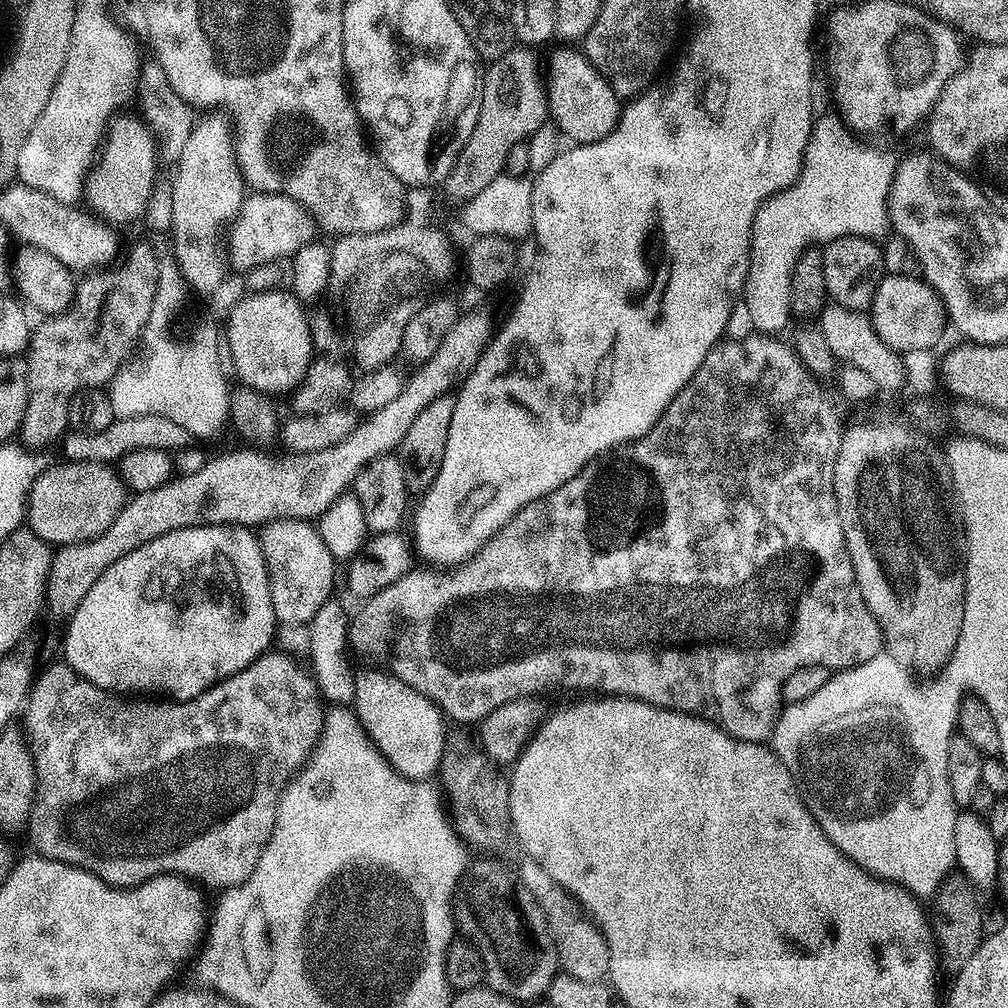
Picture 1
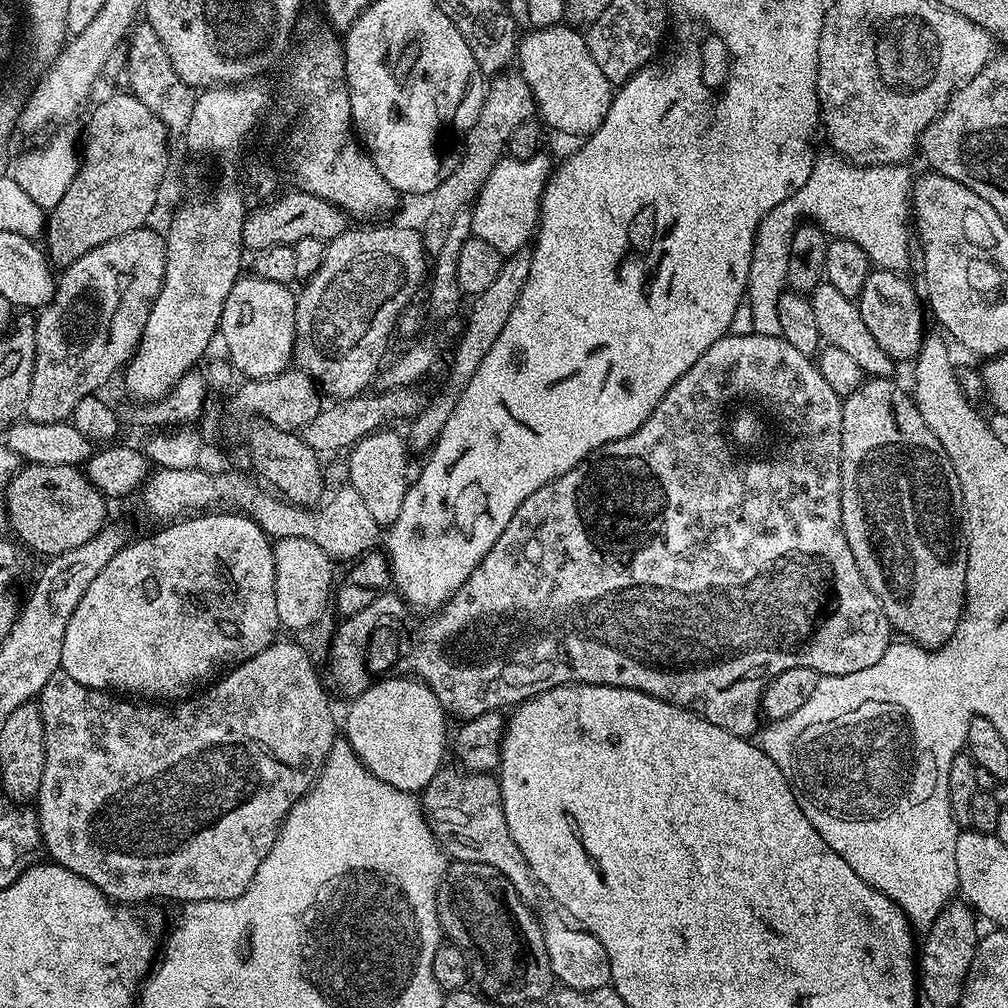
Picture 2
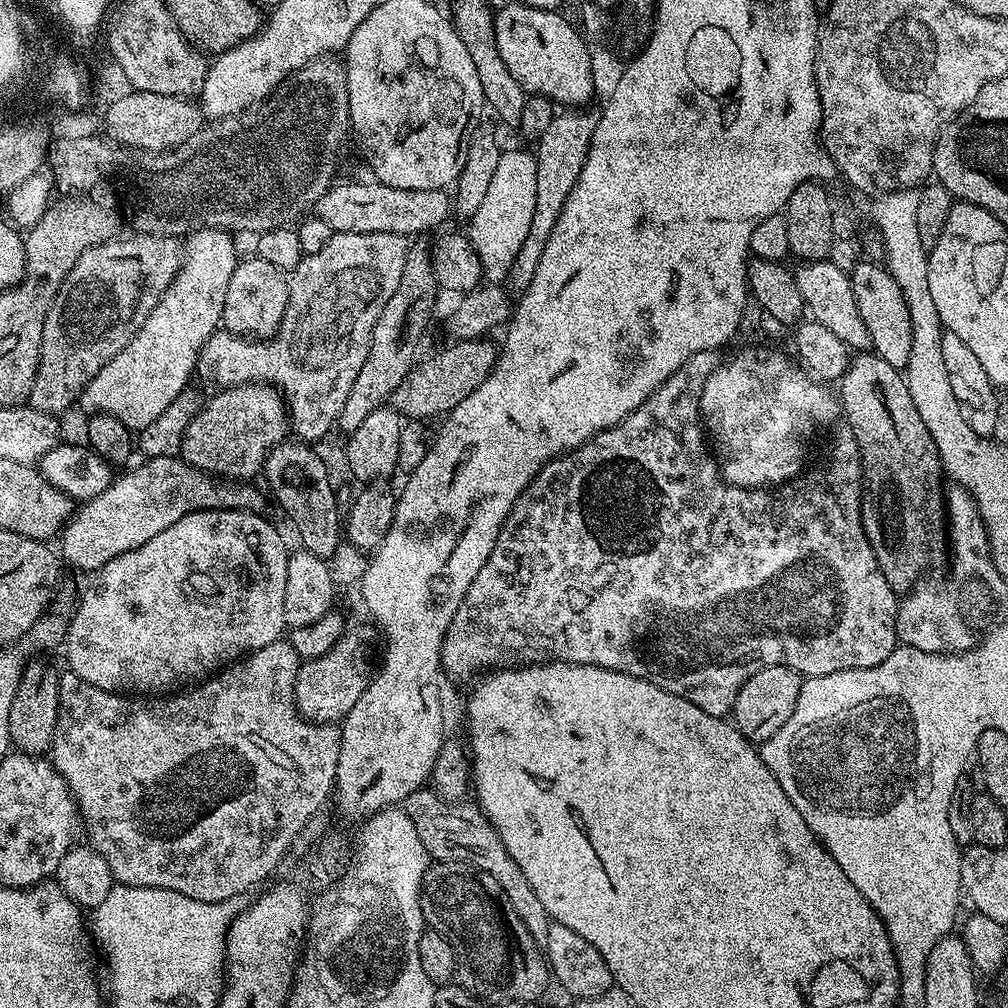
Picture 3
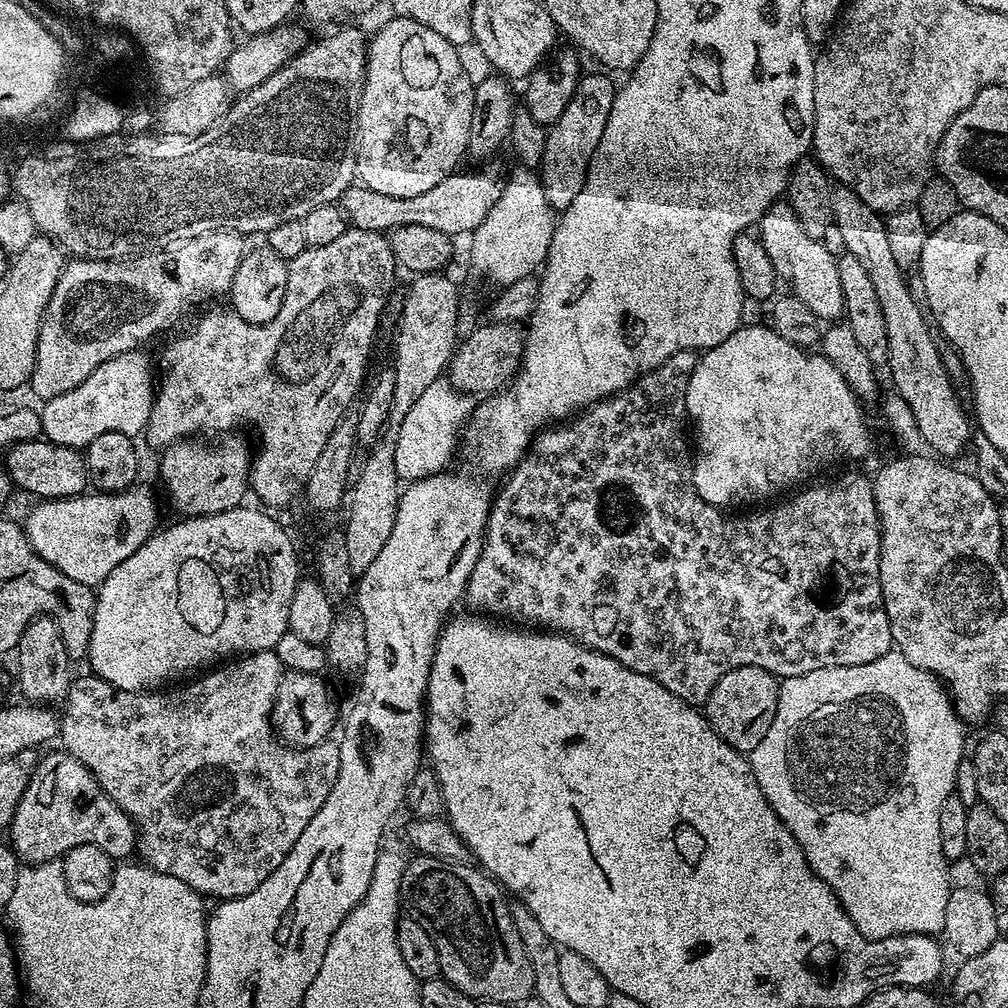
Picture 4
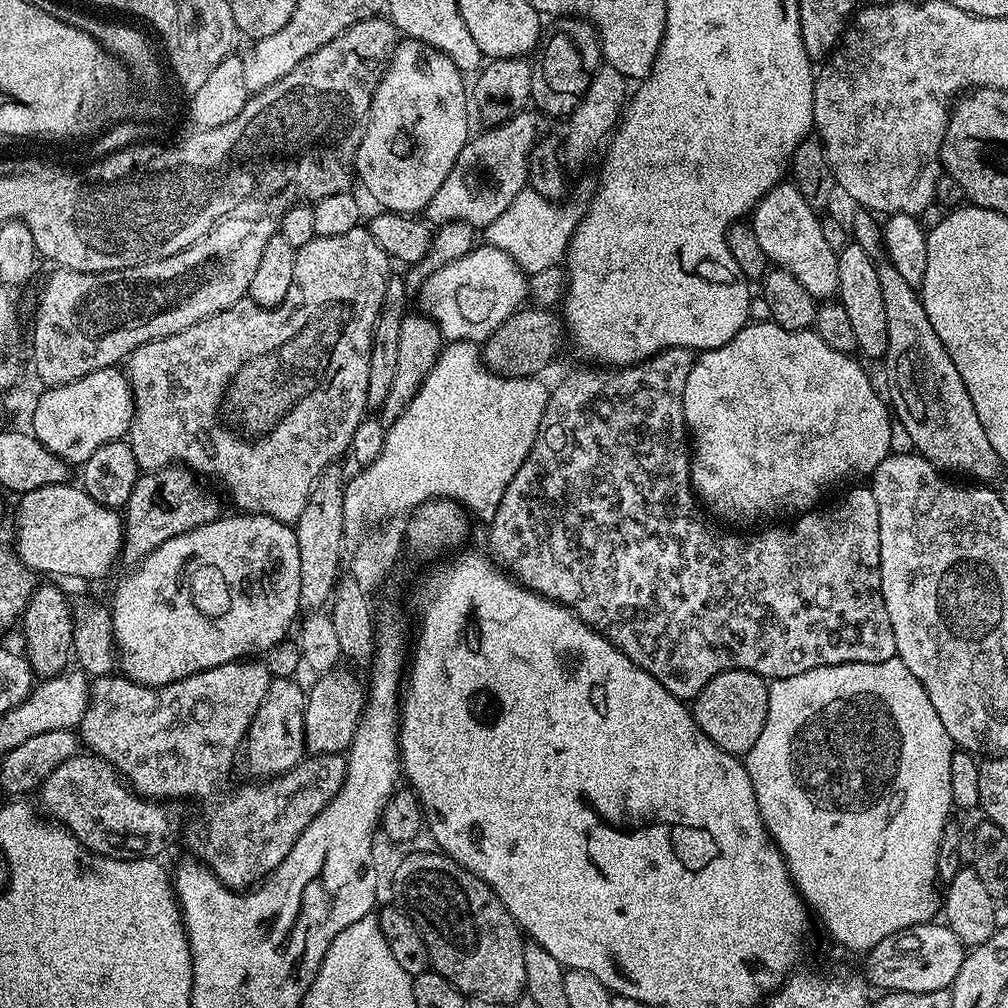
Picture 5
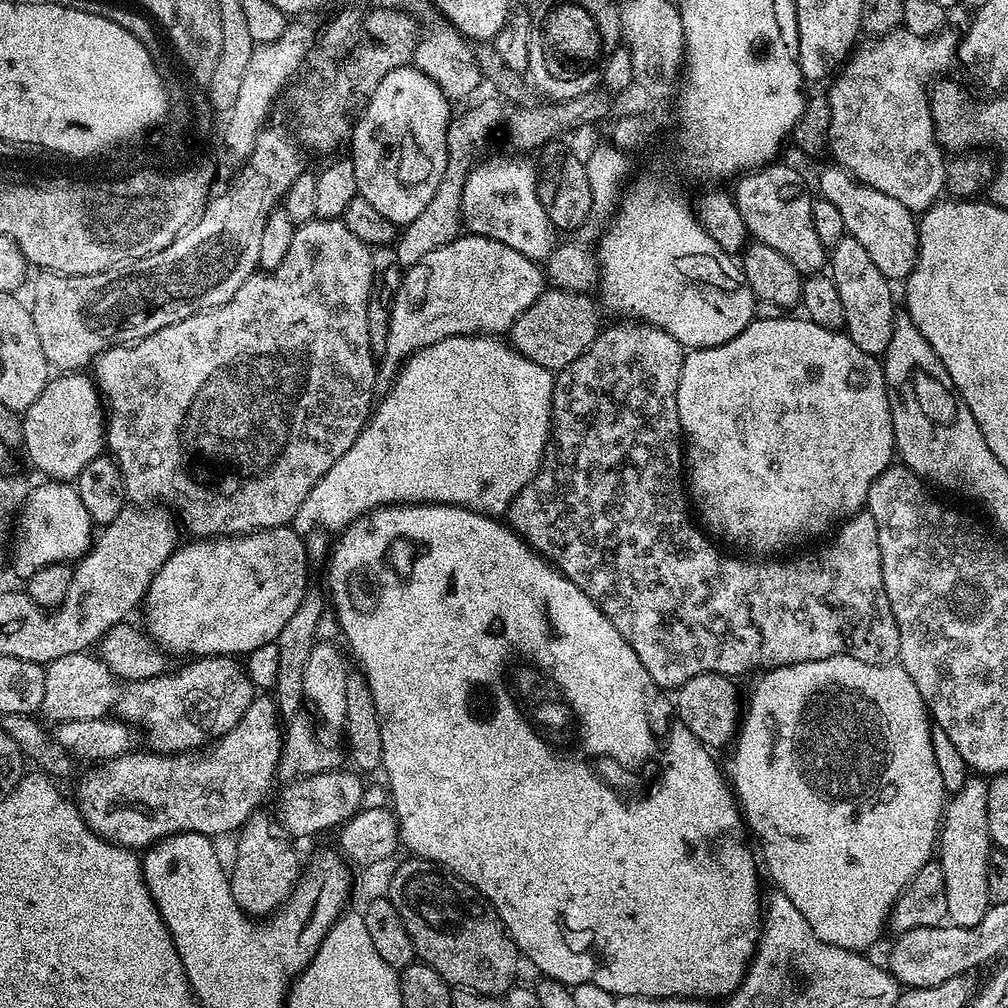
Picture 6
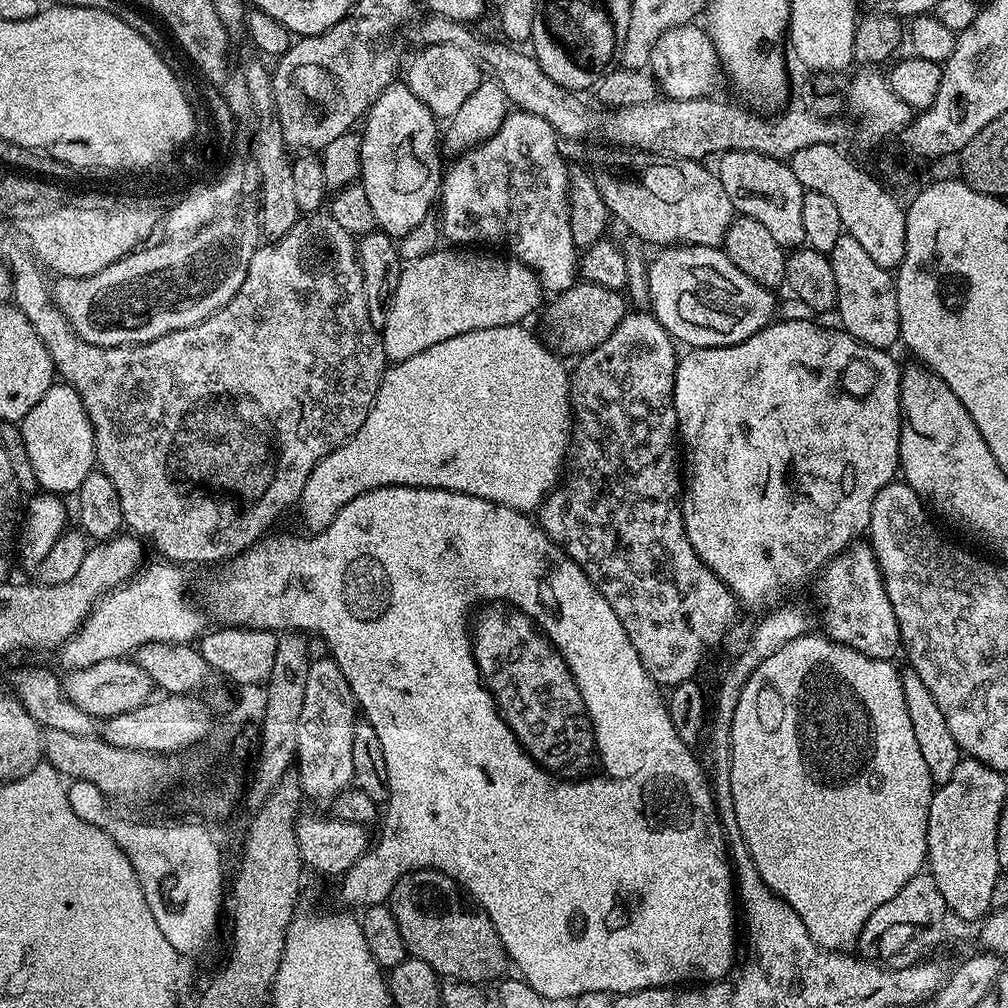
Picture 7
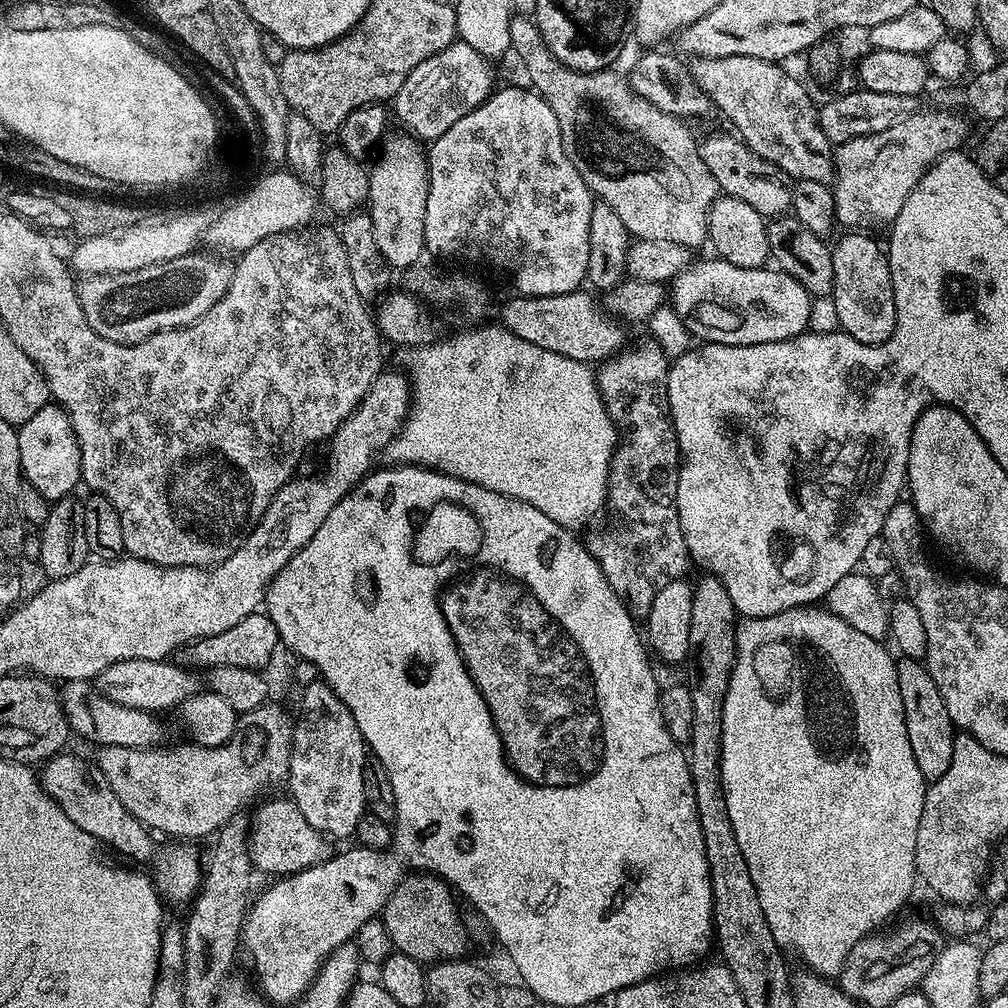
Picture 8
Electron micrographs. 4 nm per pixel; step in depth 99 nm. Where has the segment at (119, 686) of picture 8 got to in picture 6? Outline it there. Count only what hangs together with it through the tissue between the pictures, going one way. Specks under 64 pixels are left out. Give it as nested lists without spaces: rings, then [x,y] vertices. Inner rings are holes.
[[[66,654],[66,658],[50,662],[44,668],[44,681],[46,694],[42,698],[42,712],[52,722],[103,720],[109,715],[108,710],[111,707],[113,709],[118,702],[118,680],[96,654]]]

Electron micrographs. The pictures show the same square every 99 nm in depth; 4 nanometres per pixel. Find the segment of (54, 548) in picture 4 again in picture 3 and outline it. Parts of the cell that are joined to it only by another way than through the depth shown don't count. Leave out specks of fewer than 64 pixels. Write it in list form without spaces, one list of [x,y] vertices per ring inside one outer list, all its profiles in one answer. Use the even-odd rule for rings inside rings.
[[[177,455],[166,456],[166,457],[147,457],[142,461],[140,466],[134,470],[126,473],[124,476],[115,477],[105,493],[98,495],[92,500],[85,501],[74,513],[68,523],[65,524],[64,531],[61,533],[60,542],[62,542],[62,550],[60,549],[63,559],[68,561],[76,568],[82,570],[90,570],[90,572],[96,572],[104,568],[106,562],[112,561],[116,557],[120,557],[122,553],[128,553],[130,550],[138,549],[146,542],[154,538],[155,535],[162,533],[167,527],[172,526],[175,522],[178,522],[179,518],[185,516],[190,512],[208,511],[210,509],[226,509],[228,511],[240,511],[240,512],[257,512],[263,511],[264,509],[264,498],[261,492],[254,487],[253,483],[250,482],[237,482],[237,481],[220,481],[217,477],[212,477],[208,472],[200,471],[196,467],[190,466],[184,460],[181,460]]]

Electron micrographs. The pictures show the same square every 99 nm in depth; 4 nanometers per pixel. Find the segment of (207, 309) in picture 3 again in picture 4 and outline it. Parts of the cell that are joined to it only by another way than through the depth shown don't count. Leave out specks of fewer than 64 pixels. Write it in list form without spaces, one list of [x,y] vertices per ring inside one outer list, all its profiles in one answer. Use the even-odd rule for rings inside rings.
[[[143,351],[123,352],[106,362],[102,362],[74,390],[62,394],[53,400],[43,401],[40,413],[40,427],[43,435],[50,442],[87,449],[98,434],[121,432],[136,438],[147,429],[148,419],[152,413],[154,399],[154,376],[152,364],[143,356]]]

